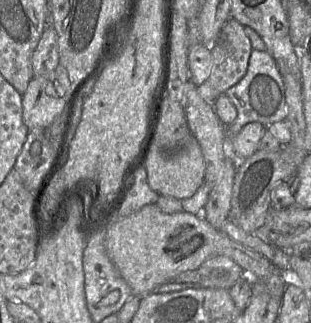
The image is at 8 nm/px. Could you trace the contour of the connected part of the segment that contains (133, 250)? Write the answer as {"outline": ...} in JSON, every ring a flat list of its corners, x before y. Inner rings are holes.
{"outline":[[155,204,145,205,126,217,117,216,106,230,105,247,108,257,130,286,133,295,140,297,187,271,198,269,215,256,229,257,252,280,261,280,278,271,266,257,232,240,203,217,184,211,167,214]]}

